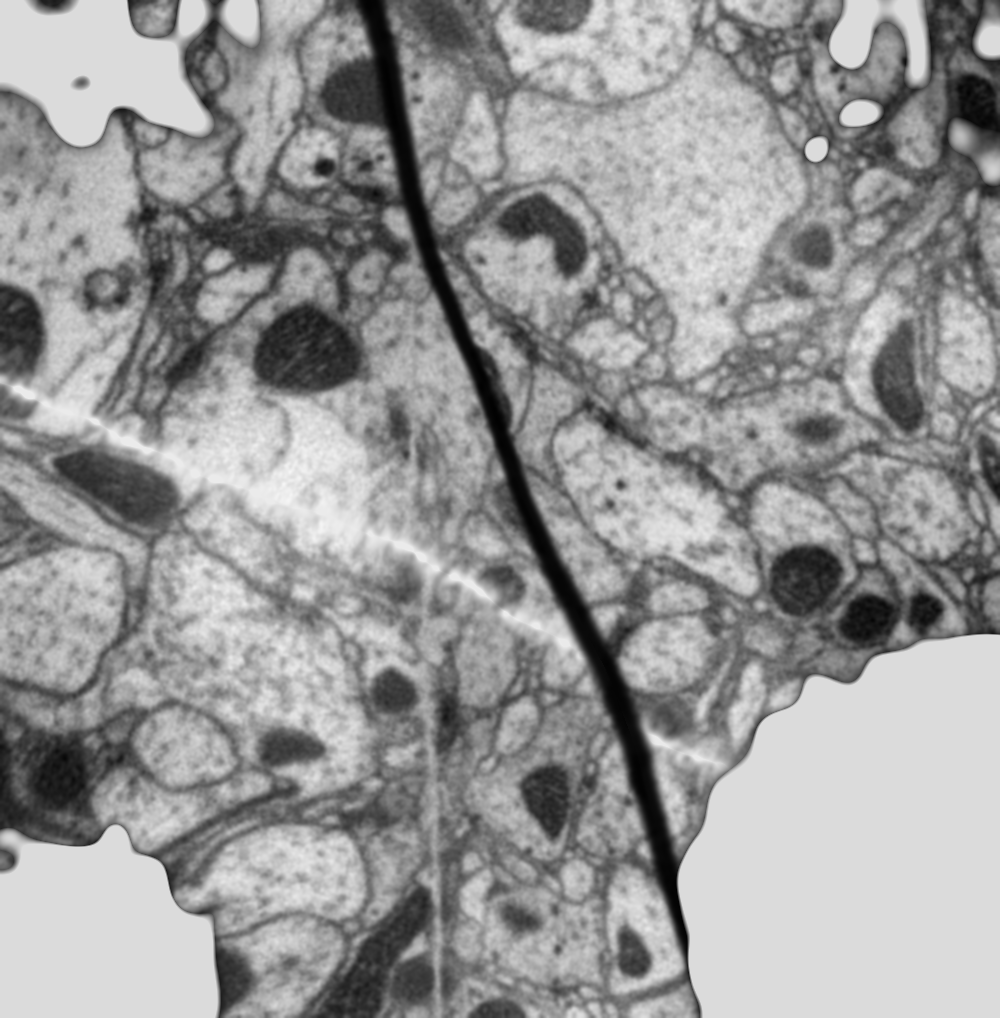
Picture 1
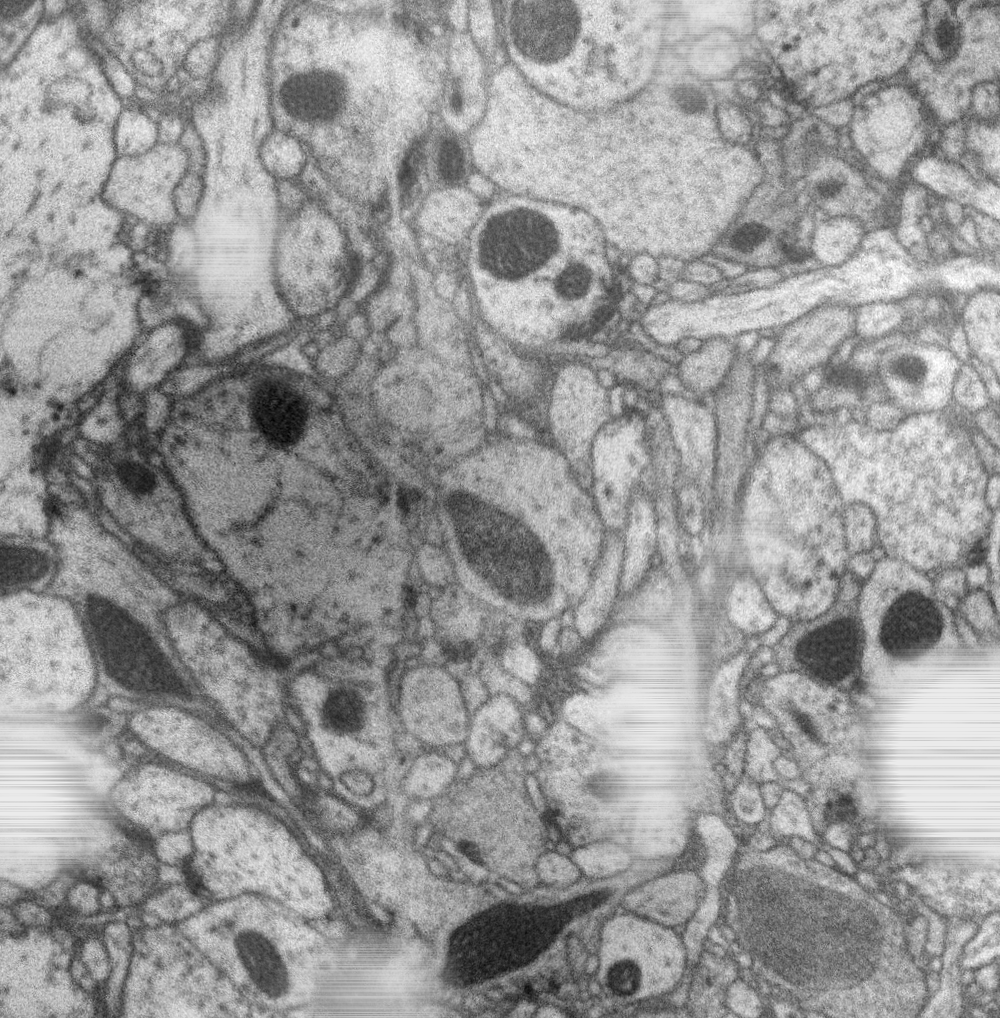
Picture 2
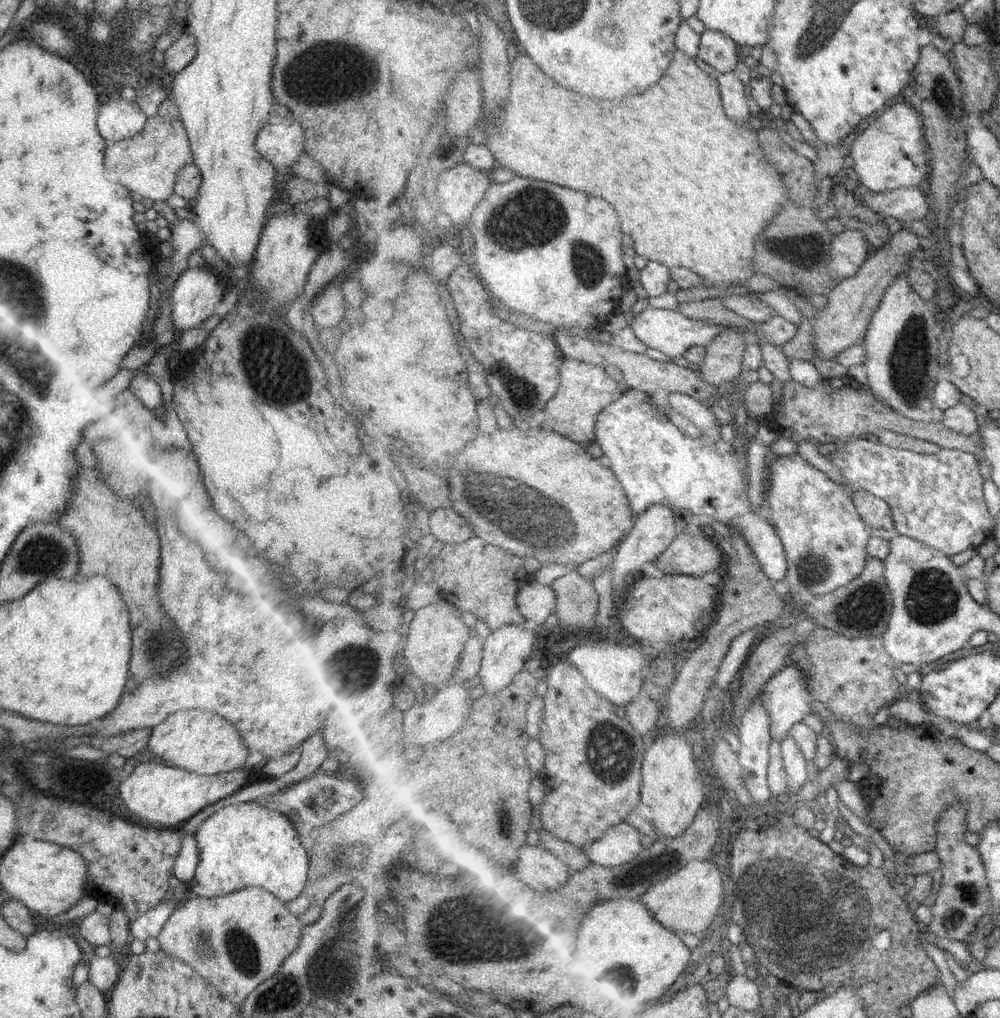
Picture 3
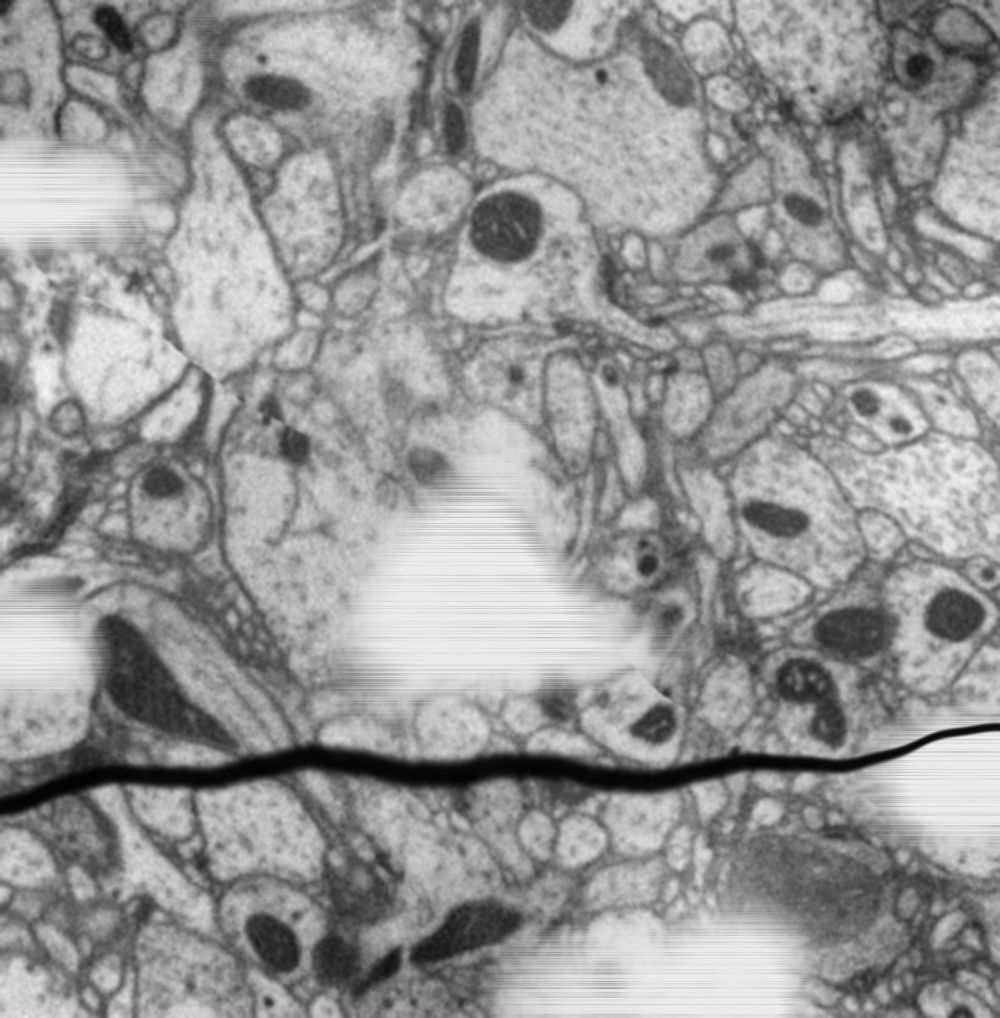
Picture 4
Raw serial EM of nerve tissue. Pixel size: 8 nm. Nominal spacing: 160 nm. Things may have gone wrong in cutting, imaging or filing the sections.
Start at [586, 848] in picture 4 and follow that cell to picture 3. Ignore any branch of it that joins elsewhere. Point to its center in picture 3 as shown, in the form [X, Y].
[621, 846]

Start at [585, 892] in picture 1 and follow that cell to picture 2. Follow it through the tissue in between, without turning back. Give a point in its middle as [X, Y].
[558, 871]

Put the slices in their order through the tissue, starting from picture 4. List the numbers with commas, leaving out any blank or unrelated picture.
4, 2, 3, 1

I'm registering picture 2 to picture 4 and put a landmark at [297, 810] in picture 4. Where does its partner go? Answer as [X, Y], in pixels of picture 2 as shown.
[287, 840]

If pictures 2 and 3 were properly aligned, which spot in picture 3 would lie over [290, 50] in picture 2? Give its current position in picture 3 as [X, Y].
[277, 33]

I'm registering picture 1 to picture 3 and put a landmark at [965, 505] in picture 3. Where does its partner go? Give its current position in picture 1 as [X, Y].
[949, 508]

